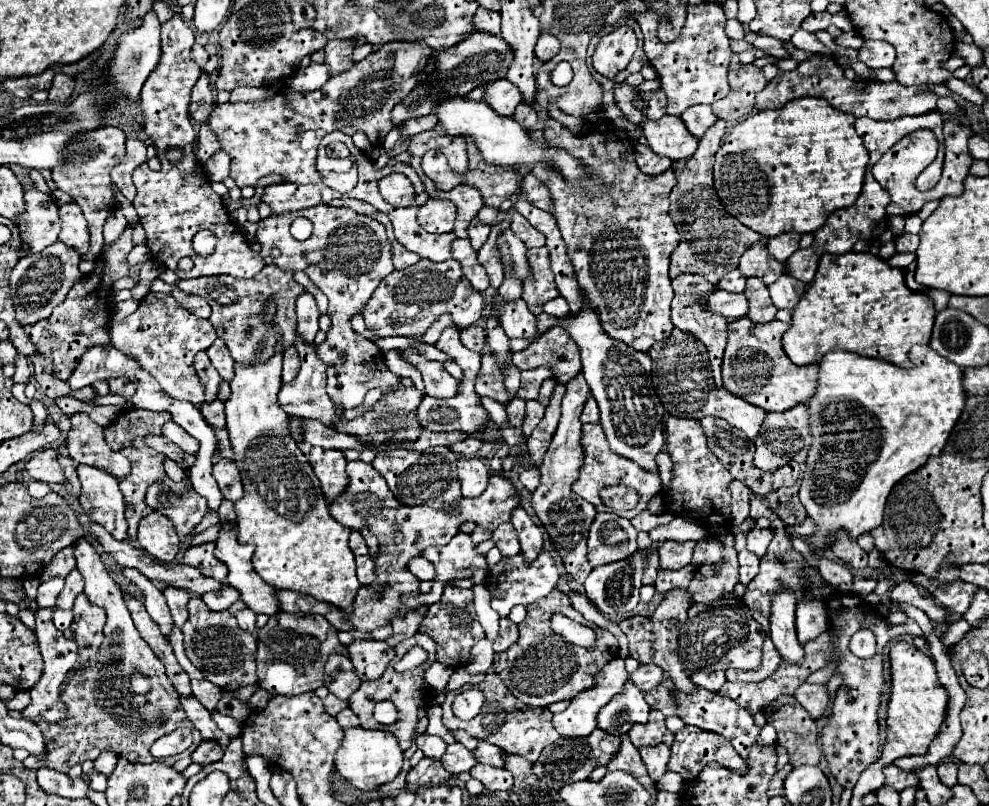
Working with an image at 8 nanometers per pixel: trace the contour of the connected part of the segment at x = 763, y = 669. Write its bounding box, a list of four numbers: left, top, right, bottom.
[727,610,781,682]

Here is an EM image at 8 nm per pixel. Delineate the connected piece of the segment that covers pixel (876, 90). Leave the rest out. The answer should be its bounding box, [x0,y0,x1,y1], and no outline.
[755,54,937,120]

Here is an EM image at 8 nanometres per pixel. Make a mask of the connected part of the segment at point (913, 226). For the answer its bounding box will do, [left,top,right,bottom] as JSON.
[903,214,923,234]

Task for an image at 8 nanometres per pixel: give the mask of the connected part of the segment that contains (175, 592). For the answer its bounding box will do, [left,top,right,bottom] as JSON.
[163,588,191,628]

